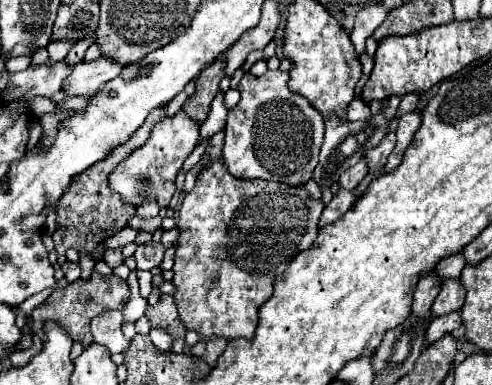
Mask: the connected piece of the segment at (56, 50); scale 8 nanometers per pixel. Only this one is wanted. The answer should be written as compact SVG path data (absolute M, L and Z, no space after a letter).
M65 40L50 42L46 47L49 53L49 59L47 61L48 64L54 64L54 62L63 60L67 56L72 46L72 42Z

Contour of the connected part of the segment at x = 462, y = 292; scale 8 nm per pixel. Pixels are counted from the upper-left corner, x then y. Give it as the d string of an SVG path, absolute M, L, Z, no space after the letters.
M458 278L444 280L440 294L432 304L432 314L442 316L442 314L448 314L448 312L460 310L462 304L464 304L464 296L466 296L466 288L462 286L462 282Z

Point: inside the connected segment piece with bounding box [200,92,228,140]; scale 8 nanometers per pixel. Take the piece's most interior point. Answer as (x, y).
(217, 117)

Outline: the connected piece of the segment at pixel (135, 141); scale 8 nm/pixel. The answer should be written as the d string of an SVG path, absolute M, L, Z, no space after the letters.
M156 108L156 112L152 112L152 116L148 116L148 120L144 120L144 124L140 126L140 132L134 132L128 138L128 144L120 144L120 148L112 150L112 156L108 156L108 160L102 160L100 164L86 168L84 172L80 172L80 176L76 176L76 180L72 180L72 188L68 188L68 192L64 192L64 196L58 202L58 214L56 214L56 232L52 234L54 244L56 244L56 254L58 254L58 264L66 262L66 250L68 248L86 248L90 252L90 256L94 254L96 244L104 242L106 238L114 236L116 232L120 232L124 226L128 226L130 218L134 216L134 206L124 202L120 194L110 190L110 182L108 176L114 172L114 168L136 148L140 148L148 136L150 130L154 128L156 122L160 122L164 118L164 108Z

